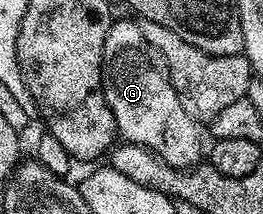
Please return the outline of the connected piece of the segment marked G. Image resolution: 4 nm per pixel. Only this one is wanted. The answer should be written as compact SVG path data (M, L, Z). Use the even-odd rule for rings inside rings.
M116 18L112 22L109 33L105 37L105 49L103 50L103 96L109 105L109 109L115 118L116 132L126 142L136 143L147 147L150 151L160 155L169 165L174 167L194 167L204 158L205 143L199 136L200 124L181 109L181 101L177 97L177 89L173 89L173 81L169 77L169 69L165 65L165 57L141 33L139 23L130 23L127 19Z

